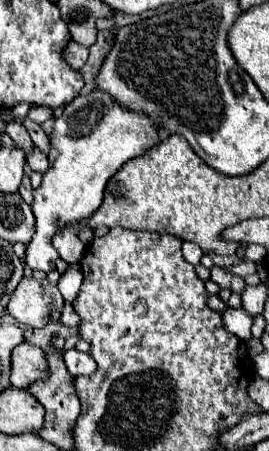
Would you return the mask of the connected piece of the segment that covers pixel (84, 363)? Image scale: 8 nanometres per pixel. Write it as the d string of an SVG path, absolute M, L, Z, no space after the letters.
M66 350L63 353L63 358L66 360L66 366L68 366L72 376L82 376L82 374L96 372L96 360L86 352Z

